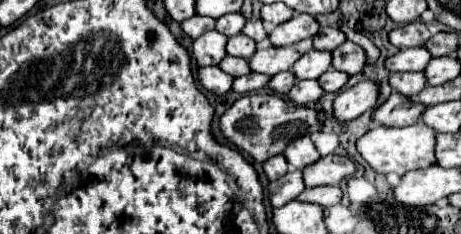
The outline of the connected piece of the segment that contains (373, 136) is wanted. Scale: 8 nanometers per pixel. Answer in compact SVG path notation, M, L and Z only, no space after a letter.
M424 122L412 124L412 126L404 126L404 128L374 126L356 142L356 148L362 154L362 158L380 174L396 172L396 174L404 176L410 170L428 168L428 166L436 164L436 154L434 154L436 132L430 126L426 126Z

